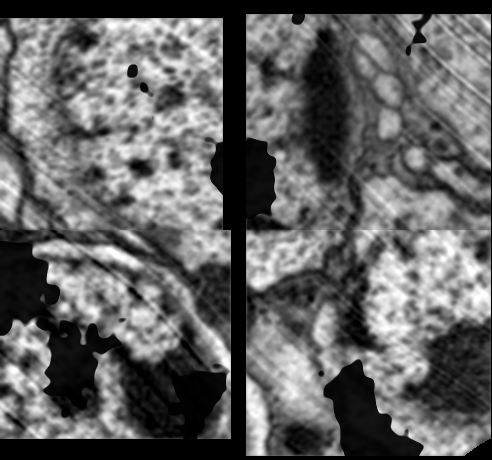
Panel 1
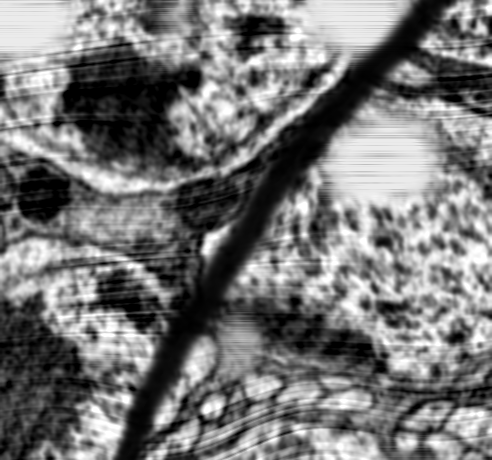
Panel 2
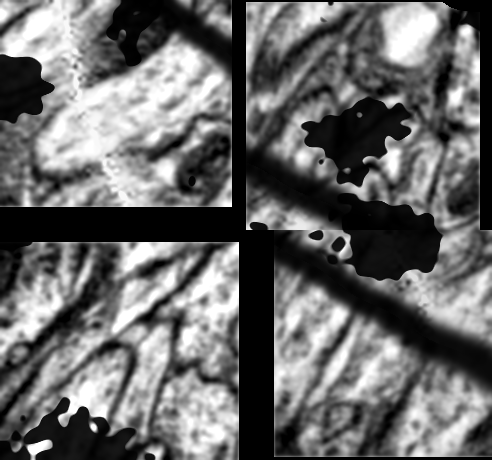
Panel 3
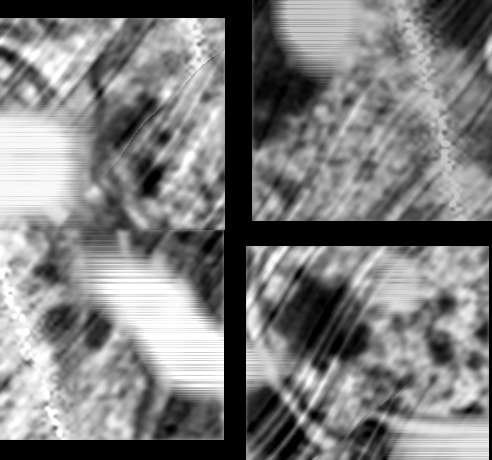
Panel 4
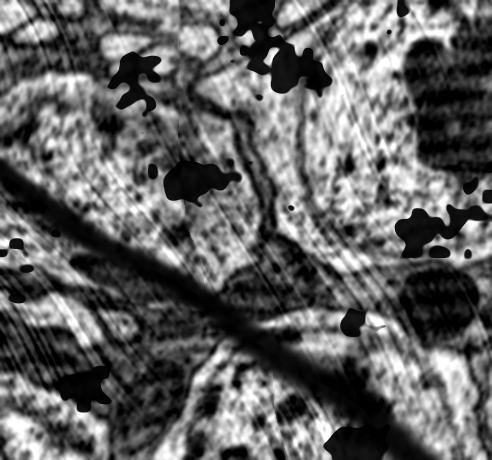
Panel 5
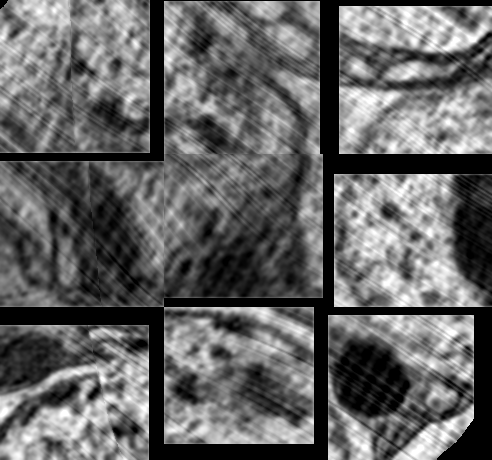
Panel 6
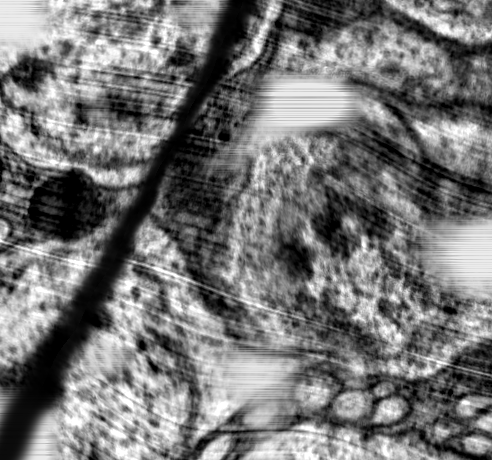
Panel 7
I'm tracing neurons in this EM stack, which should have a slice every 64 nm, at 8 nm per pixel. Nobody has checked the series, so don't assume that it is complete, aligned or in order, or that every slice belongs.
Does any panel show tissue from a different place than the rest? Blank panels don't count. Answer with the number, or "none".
3

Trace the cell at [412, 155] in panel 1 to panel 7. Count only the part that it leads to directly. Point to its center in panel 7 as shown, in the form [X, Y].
[263, 416]

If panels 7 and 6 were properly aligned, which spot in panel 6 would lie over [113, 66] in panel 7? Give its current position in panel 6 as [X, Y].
[241, 431]

